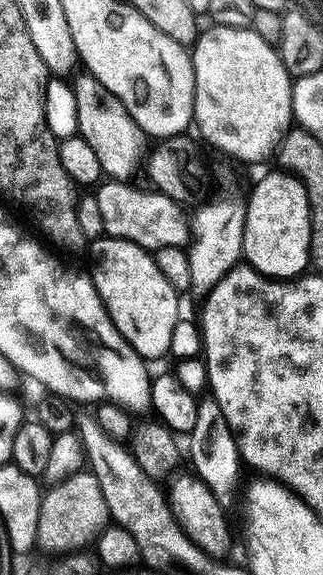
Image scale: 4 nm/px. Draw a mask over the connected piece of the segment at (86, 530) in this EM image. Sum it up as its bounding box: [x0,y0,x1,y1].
[36,472,110,556]

